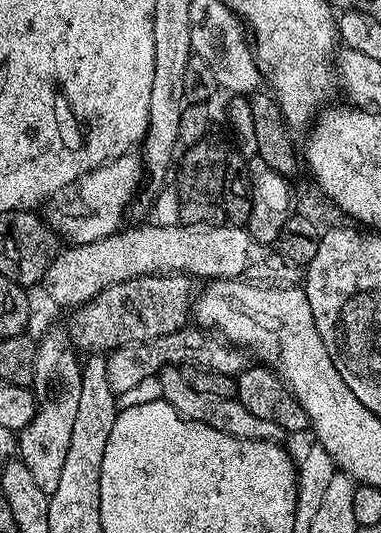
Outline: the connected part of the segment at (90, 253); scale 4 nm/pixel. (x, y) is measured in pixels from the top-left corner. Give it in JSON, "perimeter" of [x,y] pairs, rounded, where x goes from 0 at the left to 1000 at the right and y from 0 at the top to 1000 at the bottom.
{"perimeter":[[[399,418],[365,422],[357,430],[315,428],[283,445],[255,448],[244,456],[220,460],[189,458],[184,463],[157,465],[155,477],[108,522],[110,540],[123,540],[123,550],[155,572],[205,576],[247,561],[270,542],[302,533],[307,527],[336,527],[352,520],[381,520],[388,512],[488,512],[520,523],[627,523],[693,535],[772,535],[790,527],[790,505],[751,490],[732,469],[675,456],[646,428],[617,418],[567,418],[559,422],[483,422],[412,424]]]}

